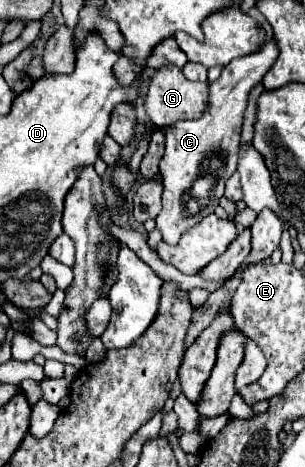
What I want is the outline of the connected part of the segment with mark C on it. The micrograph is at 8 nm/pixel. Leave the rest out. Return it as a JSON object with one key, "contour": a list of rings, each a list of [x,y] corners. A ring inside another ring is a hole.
{"contour":[[[275,39],[267,41],[259,51],[255,51],[249,57],[239,57],[235,63],[231,61],[227,67],[223,67],[221,77],[215,83],[209,83],[209,109],[201,119],[193,121],[179,121],[171,125],[165,133],[165,153],[159,163],[159,173],[163,181],[163,211],[155,219],[157,229],[163,235],[163,241],[167,245],[175,245],[181,239],[181,233],[195,227],[202,220],[201,214],[190,217],[183,215],[185,209],[185,195],[189,193],[195,179],[203,175],[201,165],[203,161],[211,159],[219,153],[219,159],[223,161],[223,169],[219,169],[219,178],[213,187],[213,197],[218,200],[224,195],[225,183],[237,169],[237,151],[239,151],[239,137],[241,137],[243,113],[247,107],[247,97],[251,89],[261,83],[263,75],[273,67],[275,57],[279,57],[279,47]],[[223,151],[223,153],[221,153]]]}

